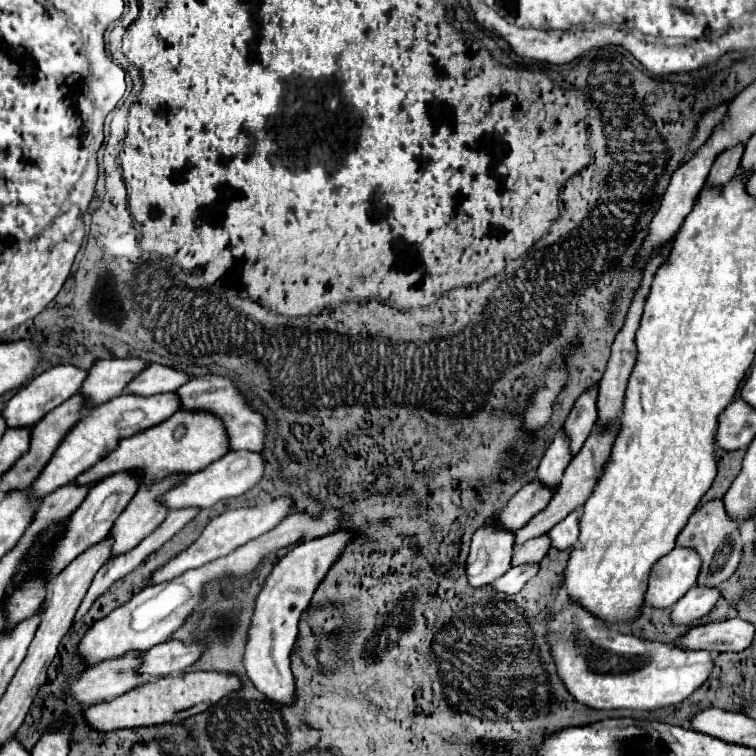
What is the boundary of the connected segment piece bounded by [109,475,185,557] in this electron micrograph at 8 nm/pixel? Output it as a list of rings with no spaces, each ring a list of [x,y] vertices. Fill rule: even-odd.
[[[177,475],[177,479],[165,479],[165,483],[157,483],[157,487],[141,487],[137,491],[137,495],[131,499],[127,509],[119,515],[117,523],[109,531],[109,539],[113,539],[111,557],[135,549],[137,543],[141,543],[141,539],[151,535],[151,531],[159,527],[167,511],[155,501],[155,497],[165,493],[181,479],[185,479],[185,475]]]

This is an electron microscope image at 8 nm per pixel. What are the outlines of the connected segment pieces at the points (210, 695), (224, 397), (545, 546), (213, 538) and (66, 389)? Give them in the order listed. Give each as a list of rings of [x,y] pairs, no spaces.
[[[187,671],[181,677],[161,677],[149,683],[143,683],[111,701],[101,701],[83,711],[83,719],[97,733],[109,733],[115,729],[133,729],[133,727],[149,727],[159,723],[177,723],[197,713],[207,711],[227,693],[237,691],[241,681],[237,675],[229,673],[205,673],[205,671]]]
[[[209,375],[209,379],[193,379],[185,385],[181,385],[175,395],[179,397],[179,409],[181,411],[203,411],[211,413],[217,419],[223,421],[223,427],[227,431],[227,447],[229,451],[259,451],[263,447],[265,439],[265,419],[261,413],[257,413],[253,407],[249,407],[249,401],[245,395],[229,383],[229,379],[221,379],[221,375]]]
[[[541,535],[529,543],[523,543],[521,547],[517,547],[513,551],[513,567],[517,565],[531,565],[531,563],[539,563],[545,553],[549,551],[549,537],[547,535]]]
[[[279,497],[279,499],[275,499],[273,503],[263,505],[263,507],[229,509],[229,511],[217,515],[215,519],[209,521],[209,525],[203,529],[201,537],[199,537],[195,543],[191,543],[191,545],[189,545],[187,549],[183,549],[177,557],[173,557],[171,561],[167,561],[165,565],[161,565],[159,569],[153,571],[153,575],[149,577],[147,585],[157,585],[157,583],[171,581],[171,579],[183,575],[183,573],[189,571],[189,569],[197,569],[197,567],[201,567],[201,565],[205,565],[205,563],[211,563],[211,561],[215,561],[215,559],[219,559],[219,557],[225,557],[225,555],[233,553],[235,549],[243,547],[245,543],[257,539],[259,535],[271,531],[275,525],[279,525],[279,523],[287,517],[289,509],[291,509],[289,499],[287,499],[287,497]]]
[[[57,365],[57,367],[51,367],[47,371],[43,371],[41,375],[33,377],[25,387],[21,387],[13,397],[11,401],[7,403],[7,407],[1,411],[1,417],[5,419],[5,425],[7,429],[17,429],[17,427],[33,427],[43,415],[47,415],[53,407],[59,407],[63,401],[67,401],[69,397],[73,397],[83,379],[85,379],[87,371],[79,369],[79,367],[73,367],[73,365]]]

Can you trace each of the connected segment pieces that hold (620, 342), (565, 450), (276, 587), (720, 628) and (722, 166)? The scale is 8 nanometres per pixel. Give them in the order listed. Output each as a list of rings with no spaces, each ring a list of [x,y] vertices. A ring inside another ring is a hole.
[[[657,255],[657,259],[653,259],[653,263],[649,263],[649,271],[645,271],[643,275],[643,281],[641,281],[641,287],[629,307],[629,315],[627,315],[627,321],[623,325],[623,329],[619,331],[615,343],[613,343],[613,349],[611,349],[611,359],[609,359],[609,365],[607,365],[607,371],[601,379],[601,385],[599,385],[599,397],[597,397],[597,421],[595,425],[613,425],[619,415],[621,415],[621,407],[623,407],[623,397],[625,397],[625,387],[627,387],[627,379],[629,379],[629,371],[633,369],[633,363],[635,363],[635,347],[633,347],[633,335],[637,331],[637,321],[641,319],[641,313],[643,313],[643,303],[645,303],[645,297],[649,293],[649,285],[653,281],[653,275],[655,271],[659,269],[659,265],[665,261],[665,255]]]
[[[563,429],[555,435],[555,441],[549,445],[549,449],[545,451],[545,457],[539,463],[537,469],[537,481],[551,489],[557,487],[561,483],[563,471],[569,465],[569,443],[565,443],[565,433]]]
[[[329,533],[295,545],[285,557],[279,559],[279,563],[267,575],[261,593],[257,597],[257,607],[255,607],[243,663],[253,685],[261,693],[283,705],[293,703],[295,697],[295,683],[289,665],[289,655],[299,633],[297,629],[299,617],[307,609],[311,595],[315,593],[317,585],[321,583],[329,567],[337,561],[337,553],[341,553],[341,547],[345,547],[345,535],[337,535],[337,533]]]
[[[739,617],[715,621],[707,625],[691,627],[685,635],[681,635],[675,645],[689,651],[711,651],[711,653],[727,653],[727,651],[743,651],[753,641],[755,627]]]
[[[739,143],[735,147],[729,147],[723,153],[719,153],[713,167],[711,167],[711,173],[707,177],[707,185],[723,185],[723,183],[727,183],[739,171],[743,151],[745,151],[745,143]]]

